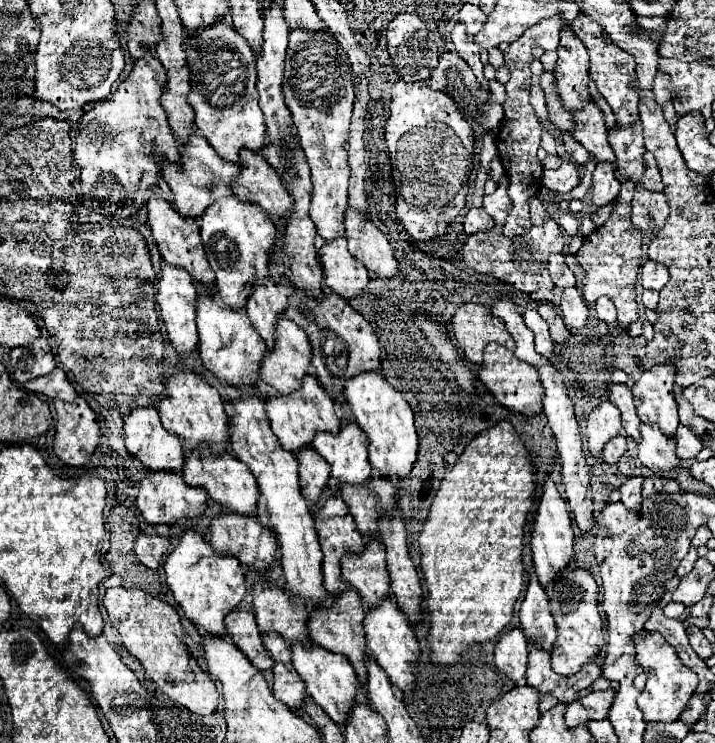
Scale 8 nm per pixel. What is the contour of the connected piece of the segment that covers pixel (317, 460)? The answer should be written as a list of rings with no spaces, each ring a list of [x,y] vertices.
[[[310,445],[302,447],[296,455],[300,461],[302,495],[306,501],[316,501],[330,477],[330,463],[326,463]]]

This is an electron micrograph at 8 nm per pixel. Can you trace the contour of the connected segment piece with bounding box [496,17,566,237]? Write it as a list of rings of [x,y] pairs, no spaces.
[[[544,19],[540,23],[536,23],[534,27],[530,27],[520,39],[516,39],[514,43],[510,43],[510,47],[504,53],[505,64],[510,67],[510,81],[506,83],[506,101],[504,101],[504,119],[500,125],[500,131],[496,135],[496,147],[498,147],[498,155],[502,155],[502,165],[506,167],[506,177],[510,181],[508,185],[508,197],[512,199],[514,207],[510,211],[510,215],[506,217],[506,223],[502,227],[502,233],[506,237],[516,237],[522,235],[526,231],[530,231],[532,223],[530,223],[530,207],[528,201],[532,197],[536,197],[540,193],[540,179],[544,173],[544,167],[540,163],[540,159],[536,157],[536,151],[540,147],[540,133],[542,127],[534,115],[534,109],[528,101],[528,87],[530,87],[530,63],[534,61],[532,57],[532,49],[534,47],[542,47],[546,51],[556,51],[558,41],[560,41],[560,29],[566,21],[564,19]]]

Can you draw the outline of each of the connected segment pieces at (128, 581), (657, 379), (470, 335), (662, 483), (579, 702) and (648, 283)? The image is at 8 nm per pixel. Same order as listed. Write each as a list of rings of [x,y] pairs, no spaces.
[[[116,505],[110,509],[110,515],[106,517],[106,525],[110,531],[110,551],[106,553],[106,561],[110,563],[110,569],[114,575],[122,577],[122,585],[124,587],[138,587],[144,589],[152,595],[160,593],[160,575],[156,569],[148,569],[146,565],[142,565],[138,561],[138,557],[134,555],[134,541],[140,535],[140,525],[138,525],[138,515],[134,509],[124,507],[124,505]]]
[[[668,359],[666,363],[646,369],[632,387],[638,417],[644,423],[656,423],[668,437],[672,437],[678,427],[678,405],[672,393],[674,375],[676,363]]]
[[[460,305],[452,317],[452,329],[460,349],[466,353],[466,359],[474,365],[482,363],[482,353],[488,343],[504,345],[508,351],[514,351],[516,347],[514,339],[504,329],[502,319],[494,317],[486,305]]]
[[[648,477],[644,479],[644,493],[654,493],[654,491],[678,491],[678,483],[674,479],[664,479],[664,477]]]
[[[614,689],[592,691],[568,703],[564,721],[568,727],[578,727],[578,725],[586,725],[590,719],[606,719],[612,701],[614,701]]]
[[[646,261],[642,267],[642,285],[648,289],[656,289],[660,291],[666,283],[668,283],[668,271],[666,267],[662,267],[662,263],[654,263],[654,261]]]

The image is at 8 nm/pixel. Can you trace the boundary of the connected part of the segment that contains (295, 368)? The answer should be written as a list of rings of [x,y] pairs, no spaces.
[[[280,315],[276,321],[274,349],[266,349],[264,359],[260,363],[260,379],[272,385],[280,395],[288,395],[300,387],[302,377],[308,373],[310,361],[312,361],[312,347],[306,333],[294,321],[286,319],[286,315]]]

